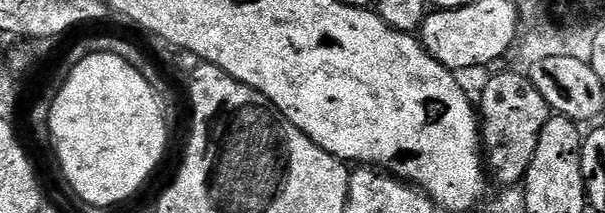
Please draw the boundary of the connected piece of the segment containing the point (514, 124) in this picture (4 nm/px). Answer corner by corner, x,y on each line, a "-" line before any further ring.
524,73
492,75
479,103
479,121
483,161
496,185
497,182
501,186
513,186
516,182
518,185
524,179
531,156
535,156
535,147
539,145
539,132
543,132
543,124
547,124
549,117
547,100
539,96
539,88

